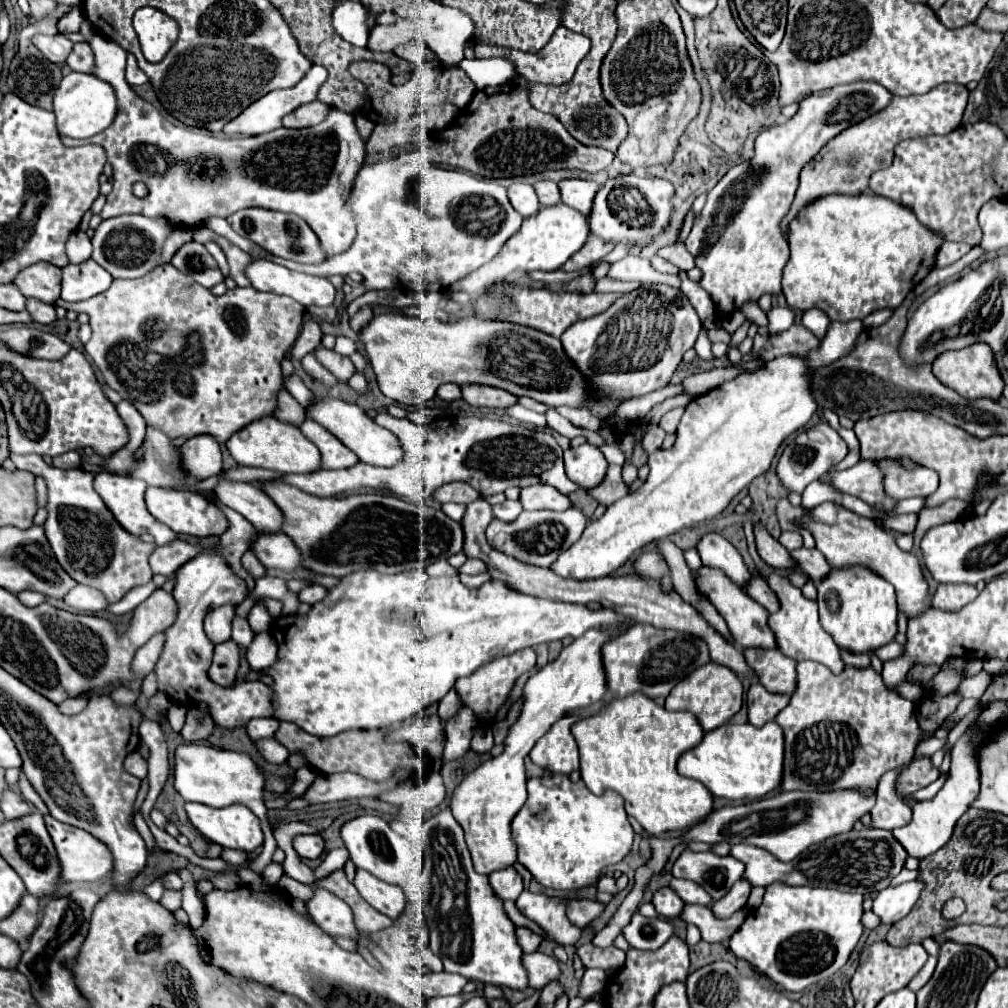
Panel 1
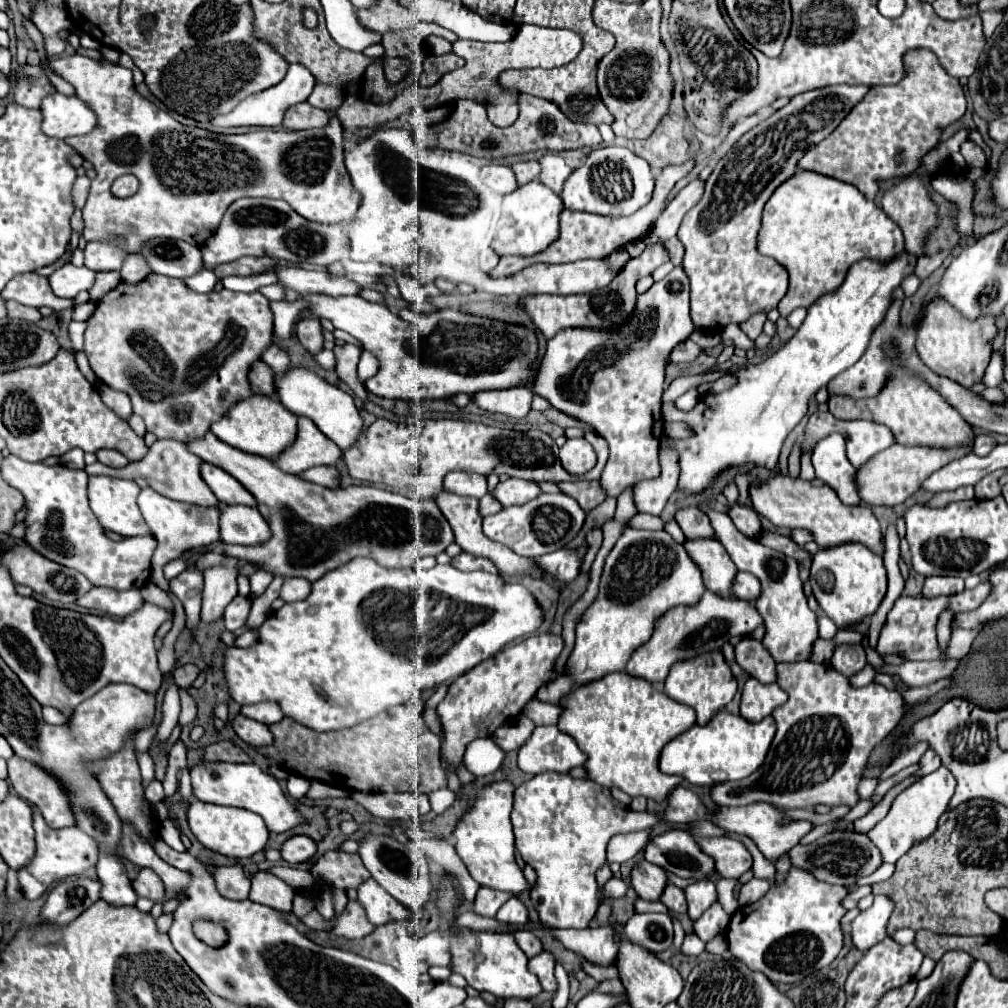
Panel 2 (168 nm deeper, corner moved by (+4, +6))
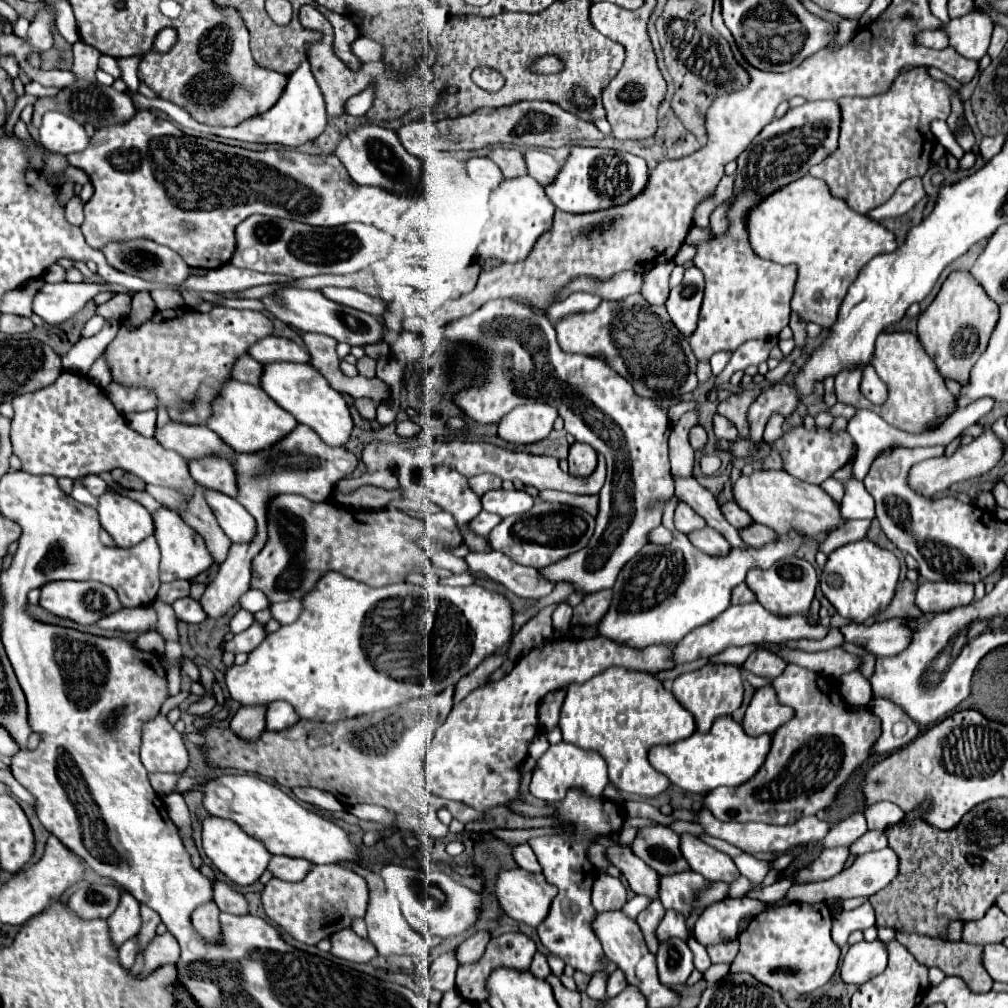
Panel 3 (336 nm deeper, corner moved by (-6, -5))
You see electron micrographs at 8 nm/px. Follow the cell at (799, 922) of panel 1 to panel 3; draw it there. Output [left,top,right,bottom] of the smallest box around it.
[731,902,841,994]

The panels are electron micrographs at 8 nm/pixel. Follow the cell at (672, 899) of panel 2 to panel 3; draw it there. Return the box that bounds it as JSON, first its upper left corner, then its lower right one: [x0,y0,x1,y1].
[659,872,729,918]

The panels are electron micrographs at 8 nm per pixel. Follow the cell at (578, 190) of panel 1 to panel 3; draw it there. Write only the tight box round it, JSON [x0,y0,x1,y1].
[525,148,561,186]

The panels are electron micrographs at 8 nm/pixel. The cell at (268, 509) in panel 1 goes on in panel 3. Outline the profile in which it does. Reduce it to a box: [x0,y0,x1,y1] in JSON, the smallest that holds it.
[189,456,239,498]

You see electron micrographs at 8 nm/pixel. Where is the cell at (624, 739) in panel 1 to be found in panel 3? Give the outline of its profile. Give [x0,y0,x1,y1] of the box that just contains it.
[559,668,697,798]

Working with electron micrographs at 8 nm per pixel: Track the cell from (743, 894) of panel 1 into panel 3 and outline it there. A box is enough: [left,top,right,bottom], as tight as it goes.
[707,938,739,964]

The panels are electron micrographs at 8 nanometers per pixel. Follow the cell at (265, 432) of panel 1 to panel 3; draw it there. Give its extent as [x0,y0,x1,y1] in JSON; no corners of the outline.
[207,380,297,454]

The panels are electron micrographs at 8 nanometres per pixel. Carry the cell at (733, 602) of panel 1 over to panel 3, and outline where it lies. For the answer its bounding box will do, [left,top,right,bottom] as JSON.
[689,526,731,556]

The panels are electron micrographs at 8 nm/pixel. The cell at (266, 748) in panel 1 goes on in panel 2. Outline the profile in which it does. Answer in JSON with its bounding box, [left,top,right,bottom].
[233,715,273,747]

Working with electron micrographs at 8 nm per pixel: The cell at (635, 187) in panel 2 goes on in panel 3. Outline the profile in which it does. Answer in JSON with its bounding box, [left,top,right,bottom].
[545,146,649,214]

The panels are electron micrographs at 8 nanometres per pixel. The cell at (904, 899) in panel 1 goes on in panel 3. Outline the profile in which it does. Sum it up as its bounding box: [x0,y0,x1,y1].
[841,938,887,984]

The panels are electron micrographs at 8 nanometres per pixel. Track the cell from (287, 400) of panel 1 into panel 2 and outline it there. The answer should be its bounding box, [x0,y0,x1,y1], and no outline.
[249,361,275,397]

